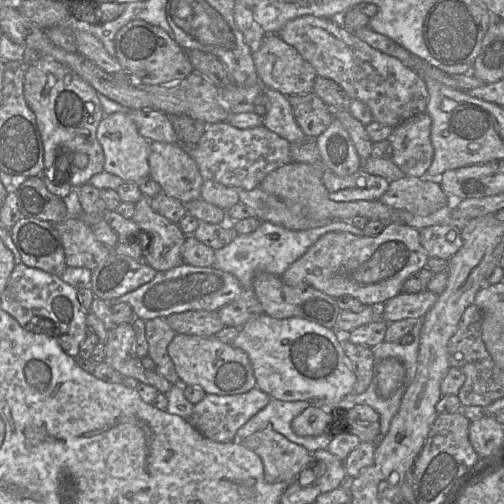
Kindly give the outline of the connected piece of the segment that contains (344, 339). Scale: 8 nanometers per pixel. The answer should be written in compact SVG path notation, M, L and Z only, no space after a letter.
M337 331L341 336L341 346L349 359L351 370L356 375L353 394L365 392L374 377L374 355L372 348L353 344L348 340L349 332Z

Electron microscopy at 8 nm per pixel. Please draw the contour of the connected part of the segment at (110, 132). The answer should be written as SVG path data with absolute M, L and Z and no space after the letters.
M116 112L106 115L98 125L97 139L105 157L104 171L120 177L125 182L138 183L142 178L149 176L148 156L151 141L141 136L128 113Z

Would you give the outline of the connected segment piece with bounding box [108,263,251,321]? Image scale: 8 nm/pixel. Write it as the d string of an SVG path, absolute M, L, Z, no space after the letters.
M182 263L170 270L157 272L150 282L108 303L128 303L134 311L135 318L149 321L190 310L216 312L248 292L251 291L246 291L231 273L213 266L197 267Z

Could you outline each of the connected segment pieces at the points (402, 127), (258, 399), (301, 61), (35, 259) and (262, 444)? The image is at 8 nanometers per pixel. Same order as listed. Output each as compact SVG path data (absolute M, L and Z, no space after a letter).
M424 112L394 127L388 137L393 148L391 160L405 176L426 177L434 157L431 128L432 119Z
M255 387L246 393L236 395L207 394L194 405L193 412L188 419L205 437L216 442L231 442L238 440L237 431L255 414L262 410L270 401L271 397L261 389Z
M266 34L252 57L259 82L263 87L272 88L286 97L313 92L314 81L318 76L316 71L293 46L277 34Z
M22 217L10 234L23 264L60 277L67 264L57 224Z
M272 428L257 431L245 437L241 442L261 458L264 465L265 479L269 483L293 483L303 470L307 470L306 468L311 461L311 453L305 447L293 443Z

